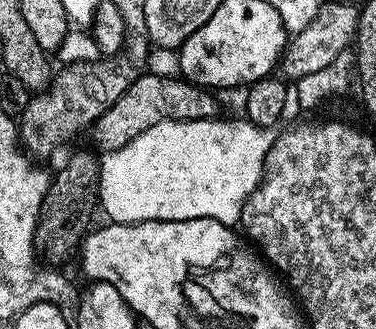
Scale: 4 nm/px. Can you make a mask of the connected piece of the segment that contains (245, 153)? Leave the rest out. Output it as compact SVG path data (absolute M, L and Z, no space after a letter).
M246 118L223 119L166 120L157 126L149 126L149 130L145 130L145 134L137 134L137 138L133 138L133 142L129 142L125 146L121 146L121 150L106 153L99 166L99 204L101 205L101 212L107 215L106 219L116 224L140 224L141 222L153 222L154 220L181 222L189 218L213 218L222 224L238 225L245 202L255 193L255 189L263 180L263 164L267 161L267 155L271 149L273 132L272 129L257 126Z

